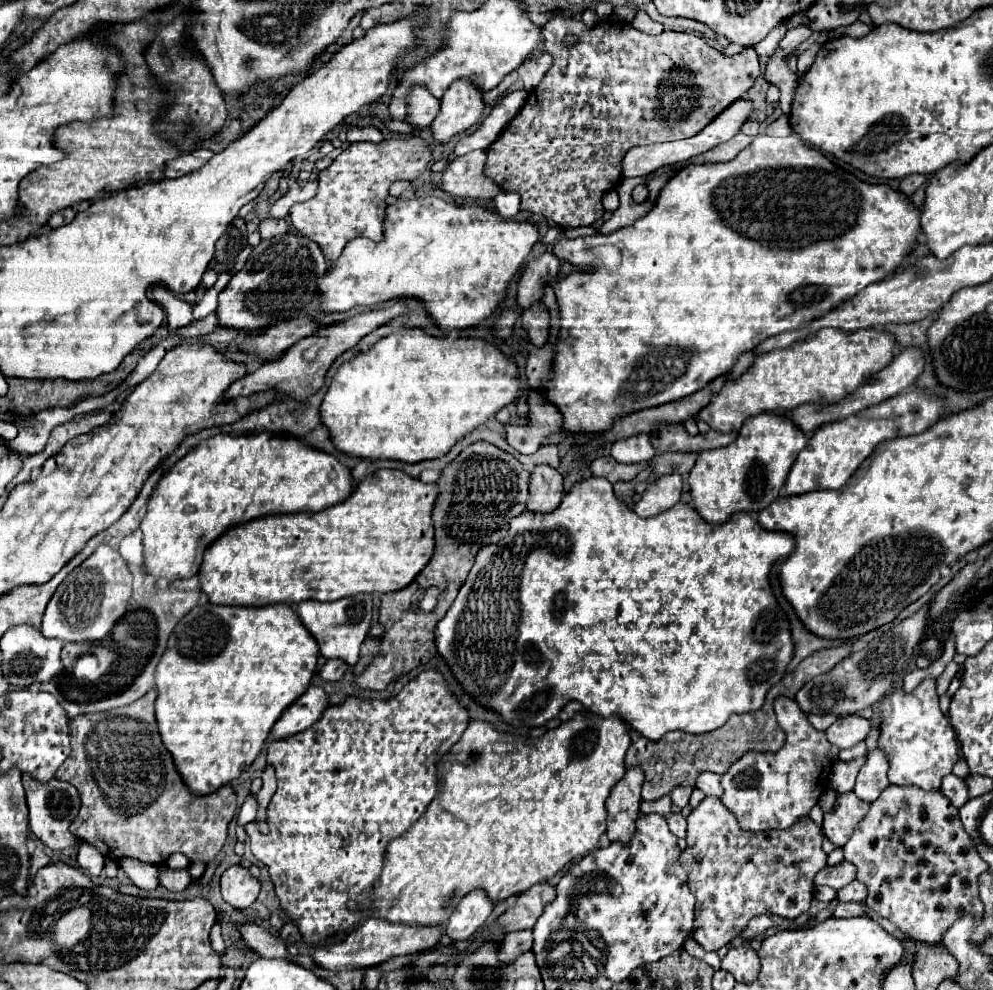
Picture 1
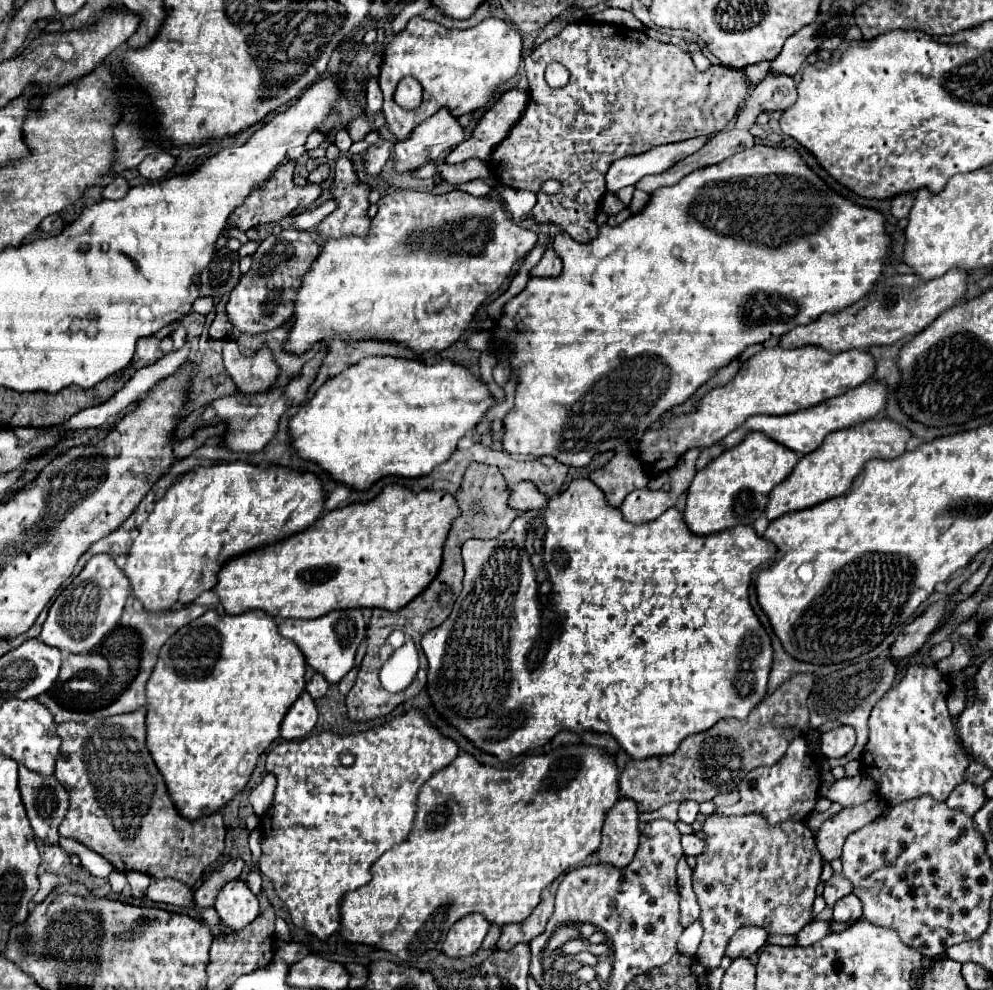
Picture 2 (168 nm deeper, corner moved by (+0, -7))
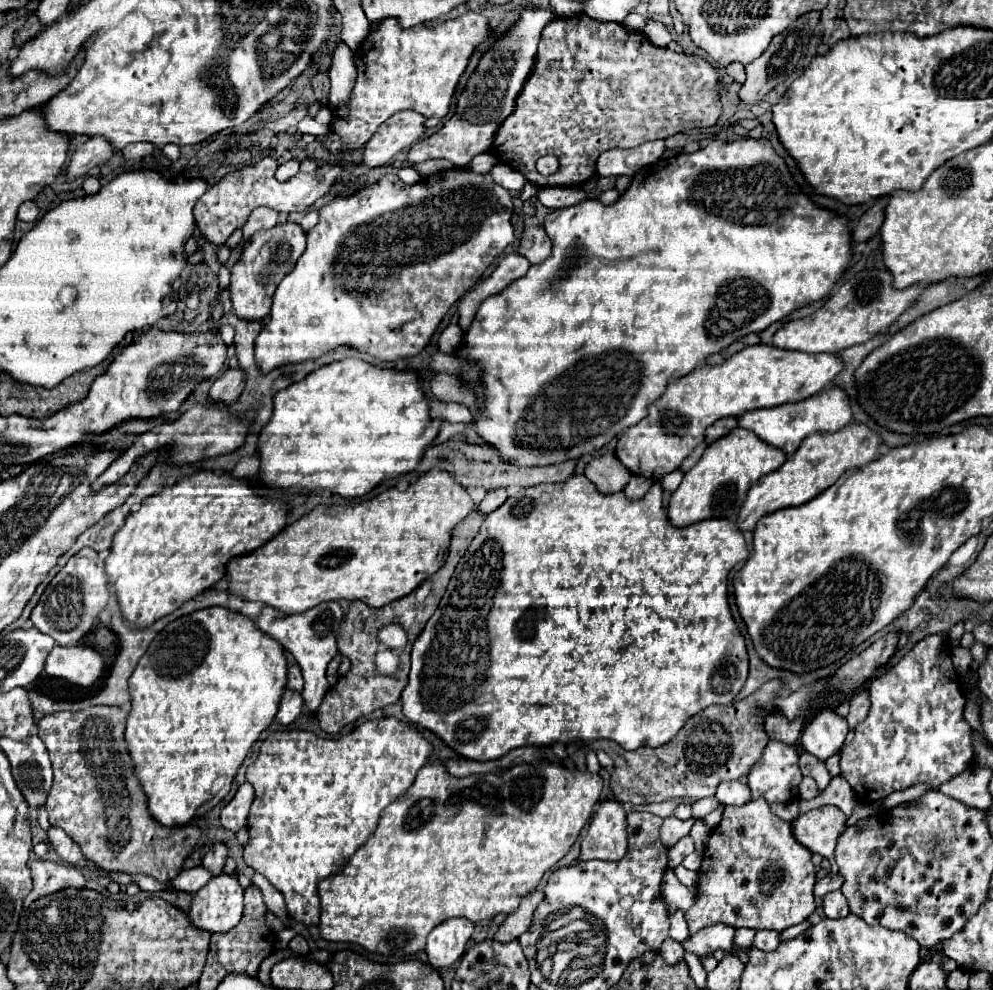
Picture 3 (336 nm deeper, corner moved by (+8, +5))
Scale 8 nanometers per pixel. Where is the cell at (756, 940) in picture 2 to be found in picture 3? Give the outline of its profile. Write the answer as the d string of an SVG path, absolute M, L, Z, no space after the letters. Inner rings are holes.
M713 924L709 928L703 928L701 932L689 936L689 940L683 944L685 950L695 952L697 956L705 958L709 954L713 954L715 950L723 950L723 952L731 952L735 948L733 940L735 940L735 928L733 926L725 926L725 924Z

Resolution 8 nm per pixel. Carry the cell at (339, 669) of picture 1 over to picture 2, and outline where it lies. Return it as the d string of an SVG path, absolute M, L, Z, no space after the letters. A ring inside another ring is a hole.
M315 674L315 676L307 682L307 686L305 686L305 690L309 692L309 696L315 698L315 700L321 698L321 696L325 696L327 688L329 688L329 682L327 682L321 674Z

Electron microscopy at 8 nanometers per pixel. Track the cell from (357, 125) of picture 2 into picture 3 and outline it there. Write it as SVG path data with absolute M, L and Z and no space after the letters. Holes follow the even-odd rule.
M343 42L337 46L337 50L333 54L329 78L331 78L329 108L337 110L345 102L349 102L349 98L353 94L355 78L357 78L357 70L355 70L355 62L353 62L353 52Z

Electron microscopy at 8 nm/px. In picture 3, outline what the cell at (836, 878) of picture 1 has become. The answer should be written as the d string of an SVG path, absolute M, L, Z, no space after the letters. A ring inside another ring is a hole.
M831 870L831 872L827 872L827 874L815 884L815 896L821 896L821 898L823 898L825 894L841 888L841 884L843 884L841 874L835 872L835 870Z

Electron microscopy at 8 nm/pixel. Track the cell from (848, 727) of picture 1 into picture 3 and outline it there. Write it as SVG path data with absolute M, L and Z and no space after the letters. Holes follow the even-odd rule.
M821 710L805 726L801 746L819 760L827 760L829 756L839 752L847 732L849 726L845 718L837 716L833 710Z

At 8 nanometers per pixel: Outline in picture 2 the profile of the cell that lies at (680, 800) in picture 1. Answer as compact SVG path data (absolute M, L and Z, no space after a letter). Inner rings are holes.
M685 800L681 802L681 808L679 808L679 820L685 824L693 824L697 818L697 812L699 812L699 804Z

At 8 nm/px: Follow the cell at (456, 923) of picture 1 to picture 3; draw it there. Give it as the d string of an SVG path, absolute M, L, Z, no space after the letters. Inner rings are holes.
M451 918L441 922L429 936L427 936L427 958L429 964L435 968L445 968L455 964L473 934L475 924L467 918Z

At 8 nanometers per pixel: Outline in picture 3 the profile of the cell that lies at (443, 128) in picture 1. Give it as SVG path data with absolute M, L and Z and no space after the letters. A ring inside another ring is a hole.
M405 110L393 114L389 122L383 122L373 134L373 138L365 144L363 162L357 166L355 174L365 174L369 168L389 164L399 152L409 150L417 140L421 140L427 132L427 118L419 112Z

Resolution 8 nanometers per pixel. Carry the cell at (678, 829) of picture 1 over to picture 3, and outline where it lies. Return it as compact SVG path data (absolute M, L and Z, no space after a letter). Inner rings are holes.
M683 836L673 848L669 848L669 866L675 868L681 864L681 860L691 854L695 850L695 844L693 844L693 838L691 836Z

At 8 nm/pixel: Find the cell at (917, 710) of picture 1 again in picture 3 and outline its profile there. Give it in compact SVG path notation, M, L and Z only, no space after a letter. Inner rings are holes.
M941 634L925 636L913 646L891 670L877 676L869 684L871 708L861 726L857 726L851 744L841 752L841 776L851 784L859 802L873 802L885 798L895 790L915 786L919 782L939 788L951 776L969 768L973 760L971 750L971 726L963 718L965 698L959 690L950 647Z

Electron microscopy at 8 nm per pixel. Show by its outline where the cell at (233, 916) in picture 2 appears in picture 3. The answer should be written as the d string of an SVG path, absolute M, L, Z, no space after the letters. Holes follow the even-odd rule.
M219 874L193 894L189 918L207 932L229 932L243 916L243 888L235 876Z

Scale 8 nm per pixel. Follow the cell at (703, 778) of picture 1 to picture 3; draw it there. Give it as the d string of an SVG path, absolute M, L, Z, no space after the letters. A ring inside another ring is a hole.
M743 780L721 782L721 786L717 786L715 798L721 804L745 804L749 802L749 786Z

